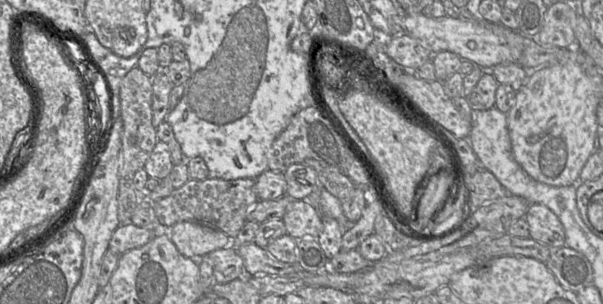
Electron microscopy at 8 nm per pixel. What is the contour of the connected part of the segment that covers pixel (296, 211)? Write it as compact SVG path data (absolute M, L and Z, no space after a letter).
M292 200L282 218L287 235L295 238L317 238L323 230L322 214L308 200Z

